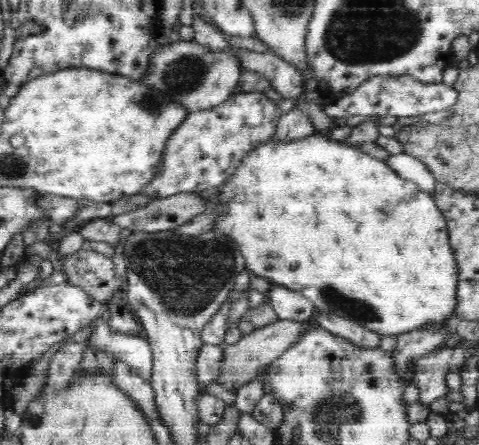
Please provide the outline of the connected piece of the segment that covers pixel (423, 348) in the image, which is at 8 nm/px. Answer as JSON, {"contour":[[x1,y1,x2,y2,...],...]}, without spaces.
{"contour":[[457,314,441,324,424,324,421,328,396,335,398,340,393,357,394,376,404,386,411,385,415,376,415,365,430,353,444,347,444,340,455,332,459,322]]}

